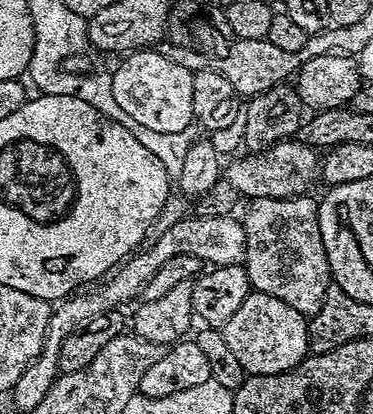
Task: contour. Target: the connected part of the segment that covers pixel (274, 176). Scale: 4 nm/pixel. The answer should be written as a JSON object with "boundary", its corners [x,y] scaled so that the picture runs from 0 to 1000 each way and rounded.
{"boundary":[[[799,336],[764,338],[708,365],[657,374],[617,396],[611,391],[598,428],[649,478],[665,483],[705,476],[775,481],[780,473],[815,469],[858,415],[861,384],[847,357],[828,355]]]}

